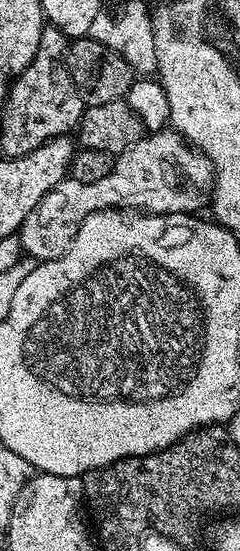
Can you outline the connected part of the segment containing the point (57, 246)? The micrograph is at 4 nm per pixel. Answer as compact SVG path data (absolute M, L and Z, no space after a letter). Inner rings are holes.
M163 129L147 134L142 139L136 141L131 148L118 155L114 161L112 173L108 177L95 183L81 183L69 177L62 180L60 185L56 185L28 213L20 232L20 242L22 250L31 260L45 261L60 257L70 247L71 239L76 237L76 233L82 227L82 222L86 219L97 216L99 213L109 212L110 207L123 207L126 213L145 213L148 215L181 215L183 213L201 212L201 207L211 202L216 180L214 178L214 166L208 161L208 157L202 154L196 147L190 146L177 131L173 129Z

